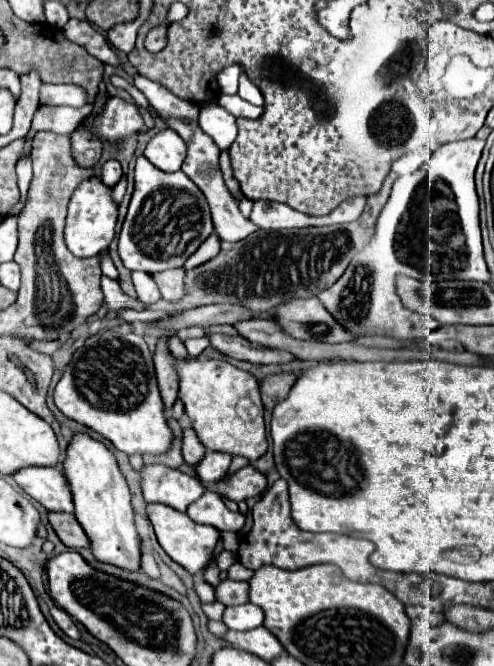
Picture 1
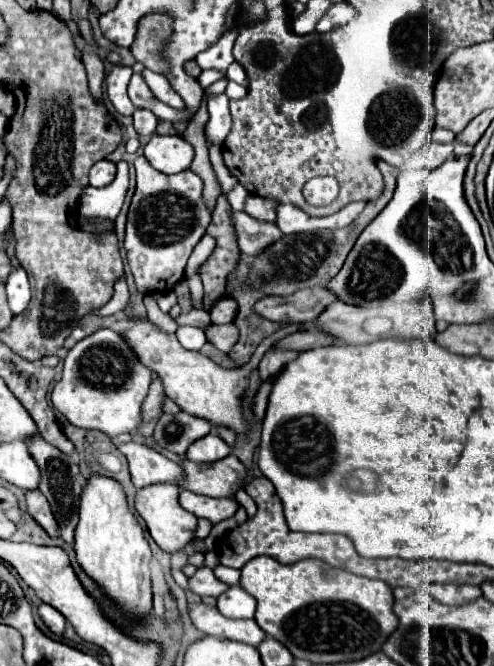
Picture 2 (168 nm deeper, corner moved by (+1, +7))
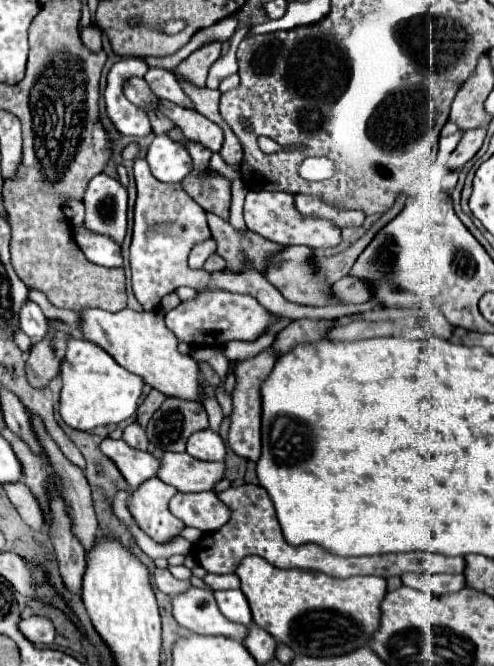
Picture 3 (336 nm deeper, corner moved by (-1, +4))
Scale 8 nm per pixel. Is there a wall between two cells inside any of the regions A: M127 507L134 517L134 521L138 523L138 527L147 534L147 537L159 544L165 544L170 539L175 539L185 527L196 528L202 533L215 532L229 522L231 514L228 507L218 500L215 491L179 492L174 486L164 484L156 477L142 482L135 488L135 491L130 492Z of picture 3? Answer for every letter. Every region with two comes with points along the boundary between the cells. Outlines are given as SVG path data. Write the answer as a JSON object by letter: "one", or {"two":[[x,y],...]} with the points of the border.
{"A":{"two":[[178,490],[169,500],[168,508],[185,526]]}}

